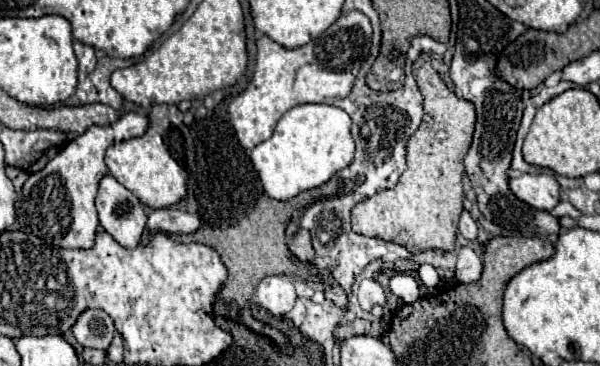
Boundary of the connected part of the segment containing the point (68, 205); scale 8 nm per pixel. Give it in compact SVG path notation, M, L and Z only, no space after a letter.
M126 112L114 124L90 126L84 134L72 138L60 154L56 154L40 172L30 174L16 196L16 220L24 232L36 234L44 242L60 248L90 248L98 228L94 198L98 182L108 174L104 152L116 140L144 136L150 126L150 116Z

